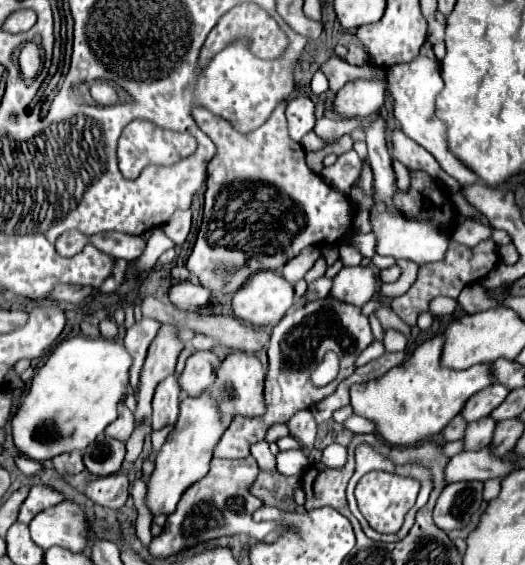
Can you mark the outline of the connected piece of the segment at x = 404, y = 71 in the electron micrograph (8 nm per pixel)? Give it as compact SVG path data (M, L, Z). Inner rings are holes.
M418 56L412 62L390 66L388 72L386 72L386 82L388 82L388 90L394 98L394 116L400 122L402 132L408 138L412 138L414 142L418 142L422 148L426 148L436 158L436 162L442 166L442 170L446 174L450 174L452 178L456 178L462 186L474 184L478 178L472 176L472 172L468 172L468 168L448 152L446 134L444 134L446 128L434 116L434 98L444 88L438 62L430 60L426 56Z

